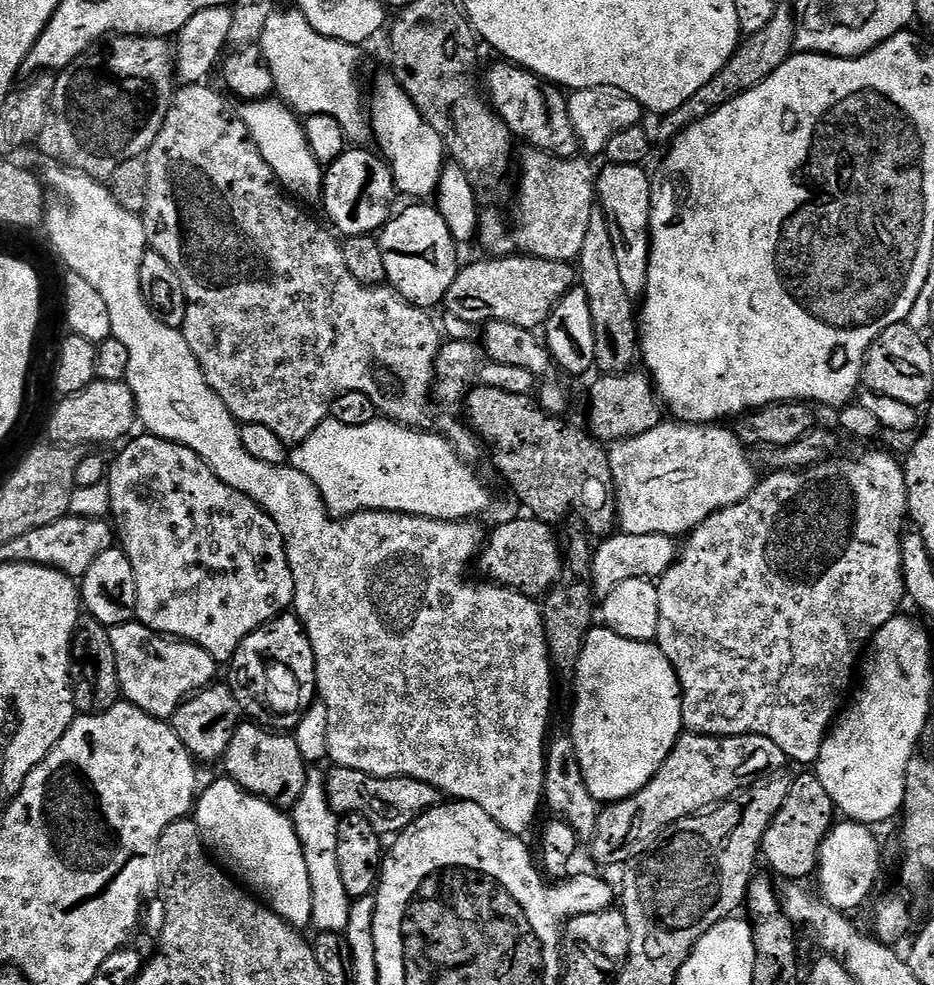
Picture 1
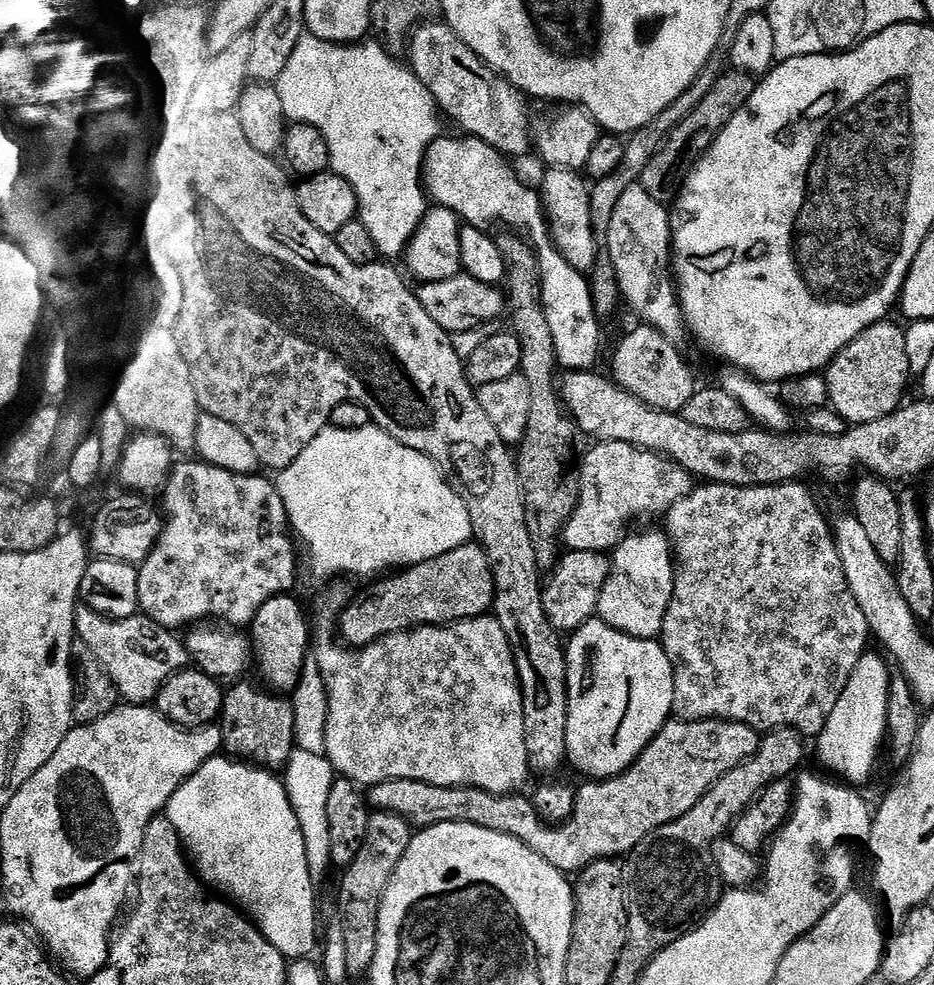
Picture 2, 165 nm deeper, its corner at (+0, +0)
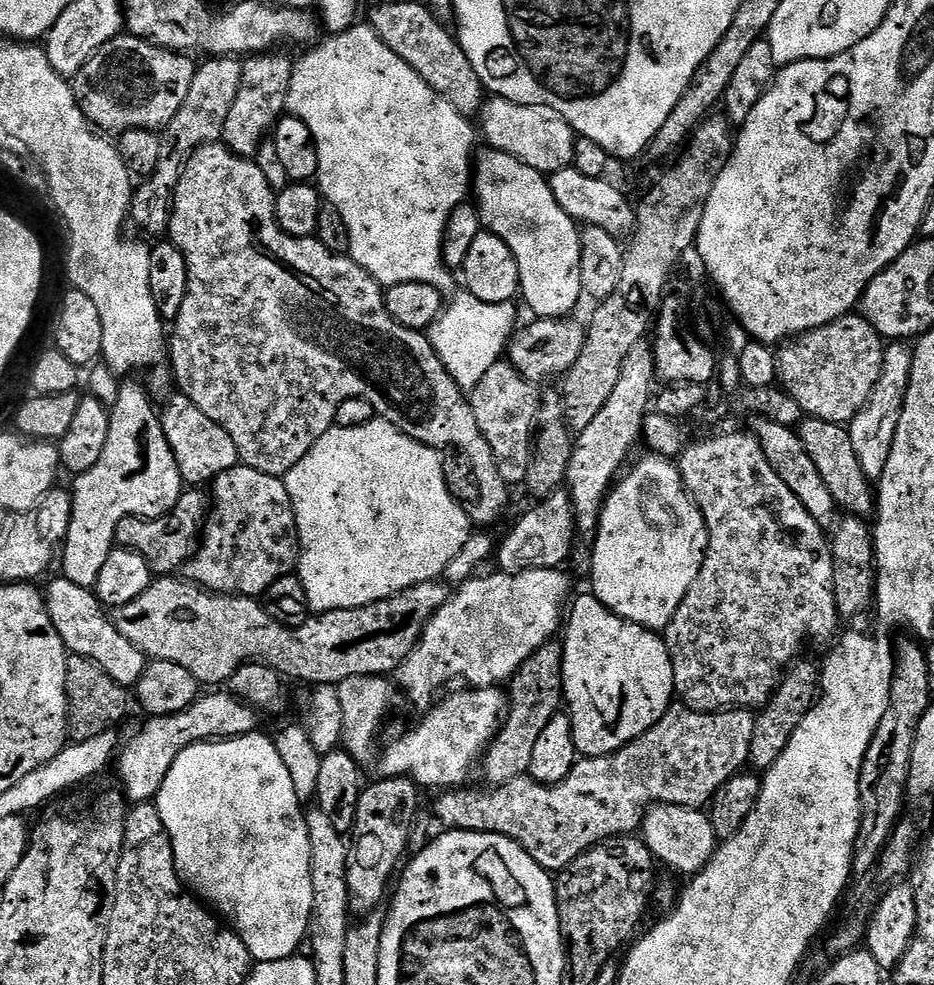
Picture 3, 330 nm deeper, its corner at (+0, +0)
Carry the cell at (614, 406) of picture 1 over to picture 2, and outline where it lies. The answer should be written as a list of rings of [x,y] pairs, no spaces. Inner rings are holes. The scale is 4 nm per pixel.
[[[639,327],[621,338],[612,358],[611,379],[654,410],[683,413],[686,402],[694,398],[698,387],[687,358],[676,349],[679,348],[677,341],[666,338],[666,334],[658,334],[653,328]]]

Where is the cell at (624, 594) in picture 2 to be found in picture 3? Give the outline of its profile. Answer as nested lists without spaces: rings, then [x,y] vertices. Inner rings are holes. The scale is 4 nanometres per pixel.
[[[655,454],[649,455],[647,458],[649,460],[642,461],[621,484],[619,481],[609,491],[608,499],[604,501],[604,508],[600,512],[600,524],[594,533],[596,545],[592,548],[592,588],[590,588],[590,592],[591,595],[597,596],[615,616],[620,616],[643,628],[664,630],[674,618],[678,606],[682,606],[682,598],[686,598],[686,594],[694,586],[694,582],[698,578],[698,570],[702,570],[704,556],[708,553],[708,531],[706,530],[706,522],[702,518],[702,510],[698,510],[698,506],[684,488],[679,467],[671,459],[661,458]]]

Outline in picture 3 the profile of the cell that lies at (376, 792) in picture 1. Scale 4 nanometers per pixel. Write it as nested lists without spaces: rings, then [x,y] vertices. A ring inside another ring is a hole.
[[[673,706],[657,724],[646,730],[646,734],[634,738],[634,742],[622,746],[617,752],[577,759],[570,774],[566,774],[562,782],[539,784],[525,774],[514,778],[509,784],[489,787],[489,792],[457,786],[437,795],[440,797],[436,800],[436,816],[448,830],[498,834],[510,838],[526,849],[538,866],[547,872],[559,874],[583,852],[592,851],[611,841],[614,836],[635,833],[643,825],[644,813],[655,805],[673,804],[703,809],[716,795],[716,791],[748,764],[755,721],[755,715],[748,710],[696,712],[692,708]]]

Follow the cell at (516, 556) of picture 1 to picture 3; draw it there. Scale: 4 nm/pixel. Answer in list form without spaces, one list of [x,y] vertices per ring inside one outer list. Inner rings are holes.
[[[156,578],[146,594],[134,598],[134,602],[126,602],[126,606],[111,609],[110,619],[118,634],[122,634],[122,638],[130,638],[130,642],[134,642],[134,646],[138,646],[138,650],[142,650],[145,657],[178,662],[178,666],[190,670],[190,674],[194,674],[194,678],[204,686],[227,685],[228,679],[243,664],[253,662],[270,666],[288,682],[301,680],[304,684],[310,684],[309,686],[339,686],[343,680],[350,678],[387,677],[395,673],[400,663],[412,653],[424,627],[447,602],[449,595],[450,588],[447,583],[431,580],[418,586],[410,586],[370,606],[309,615],[302,626],[288,628],[282,622],[270,618],[259,599],[250,596],[219,596],[217,592],[208,592],[196,584],[189,584],[183,578]]]

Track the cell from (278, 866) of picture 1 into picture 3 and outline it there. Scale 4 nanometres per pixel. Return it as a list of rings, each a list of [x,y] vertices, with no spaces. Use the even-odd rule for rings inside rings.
[[[253,734],[250,736],[233,736],[230,740],[217,740],[195,744],[184,748],[178,758],[174,758],[174,766],[166,774],[162,782],[159,794],[156,795],[155,805],[166,830],[170,834],[170,842],[174,850],[174,862],[176,872],[185,885],[205,905],[211,906],[221,917],[229,916],[233,920],[235,931],[240,933],[246,950],[250,950],[253,961],[265,964],[266,962],[278,962],[301,951],[300,943],[305,943],[312,923],[312,907],[314,906],[314,886],[310,886],[310,834],[308,833],[308,817],[302,807],[298,795],[294,792],[293,779],[289,770],[282,762],[282,757],[273,744],[273,737]]]

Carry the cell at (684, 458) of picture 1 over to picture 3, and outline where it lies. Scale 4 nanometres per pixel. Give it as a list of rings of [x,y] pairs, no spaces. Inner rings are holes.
[[[557,490],[552,493],[550,496],[543,497],[542,502],[533,503],[536,504],[532,509],[529,510],[528,513],[525,514],[524,517],[521,518],[520,521],[517,522],[516,525],[512,528],[512,533],[509,534],[508,537],[505,538],[504,541],[499,541],[498,544],[498,560],[500,556],[500,565],[498,565],[499,571],[502,572],[521,572],[522,570],[534,570],[535,568],[560,568],[564,566],[564,563],[568,560],[568,555],[572,552],[572,543],[575,540],[578,540],[578,533],[576,531],[576,516],[572,512],[572,500],[569,498],[567,491]]]

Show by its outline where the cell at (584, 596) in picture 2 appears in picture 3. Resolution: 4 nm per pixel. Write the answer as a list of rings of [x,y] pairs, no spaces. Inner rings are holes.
[[[535,568],[534,570],[522,570],[521,572],[497,571],[495,573],[496,576],[484,575],[485,574],[480,574],[471,580],[464,581],[463,584],[459,585],[459,587],[449,595],[447,602],[445,602],[445,604],[435,612],[435,614],[430,618],[428,625],[424,627],[424,632],[420,635],[420,640],[414,646],[412,653],[400,663],[400,667],[397,668],[394,673],[394,680],[398,685],[399,691],[403,693],[403,695],[405,692],[405,694],[408,695],[409,702],[412,703],[414,707],[420,708],[419,710],[427,710],[431,708],[437,697],[439,697],[449,686],[452,686],[447,686],[447,684],[452,684],[455,680],[465,680],[465,682],[468,683],[465,685],[472,690],[478,688],[495,688],[503,685],[503,680],[504,683],[511,681],[518,669],[522,667],[526,661],[528,661],[529,658],[541,648],[541,646],[549,643],[549,641],[555,637],[552,635],[554,635],[556,631],[556,635],[561,631],[562,621],[566,616],[566,605],[569,603],[570,597],[573,595],[572,584],[568,581],[568,576],[564,573],[564,570],[561,570],[560,568]]]

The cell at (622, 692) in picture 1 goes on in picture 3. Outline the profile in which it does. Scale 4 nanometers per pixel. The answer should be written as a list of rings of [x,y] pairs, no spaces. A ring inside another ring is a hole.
[[[578,596],[571,601],[562,632],[562,700],[572,719],[577,753],[584,758],[605,756],[646,734],[673,707],[674,666],[667,643],[653,629],[615,616],[597,596]]]

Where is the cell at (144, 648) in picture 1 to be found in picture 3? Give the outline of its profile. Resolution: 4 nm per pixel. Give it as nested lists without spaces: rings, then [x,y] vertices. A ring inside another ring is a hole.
[[[57,578],[50,581],[48,588],[46,587],[44,601],[50,614],[50,622],[54,622],[54,630],[58,630],[71,655],[98,662],[98,666],[102,666],[102,670],[106,670],[106,674],[110,674],[114,682],[118,682],[123,688],[135,689],[144,673],[144,652],[138,650],[138,646],[134,646],[130,638],[122,638],[122,634],[118,634],[118,630],[106,615],[104,605],[91,587]]]

